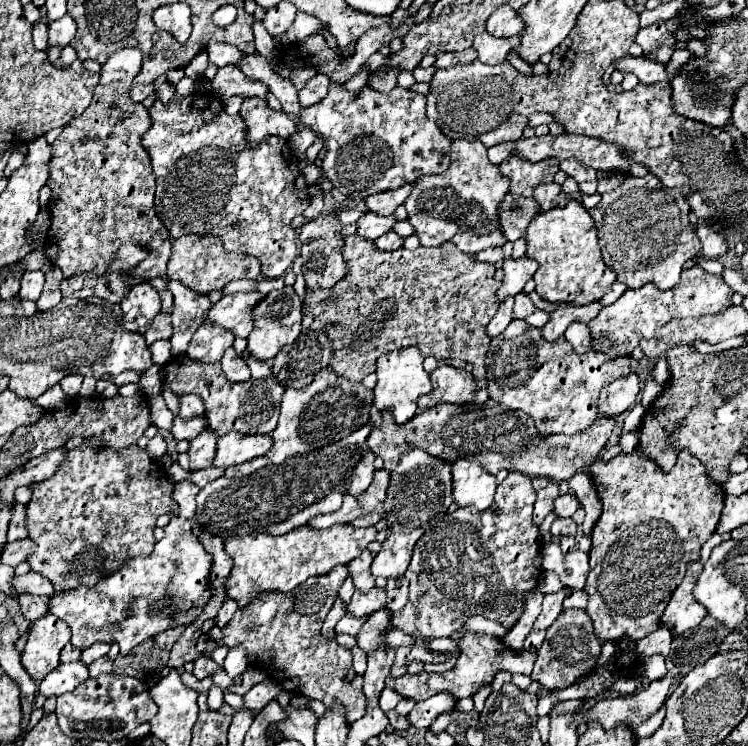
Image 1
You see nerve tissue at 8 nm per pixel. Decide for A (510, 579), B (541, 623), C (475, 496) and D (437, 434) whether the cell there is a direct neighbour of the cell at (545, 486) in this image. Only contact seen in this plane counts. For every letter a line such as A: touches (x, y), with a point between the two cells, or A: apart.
A: touches (533, 504)
B: apart
C: apart
D: touches (546, 478)

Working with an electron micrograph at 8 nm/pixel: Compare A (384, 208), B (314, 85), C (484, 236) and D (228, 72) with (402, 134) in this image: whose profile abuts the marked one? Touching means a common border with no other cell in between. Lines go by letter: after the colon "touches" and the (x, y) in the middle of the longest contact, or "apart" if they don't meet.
A: touches (389, 189)
B: touches (320, 99)
C: touches (440, 173)
D: touches (256, 96)

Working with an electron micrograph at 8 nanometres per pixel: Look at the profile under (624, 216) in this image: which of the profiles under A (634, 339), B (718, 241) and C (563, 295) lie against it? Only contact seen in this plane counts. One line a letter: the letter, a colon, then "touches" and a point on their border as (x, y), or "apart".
A: touches (657, 286)
B: touches (698, 238)
C: touches (599, 246)

